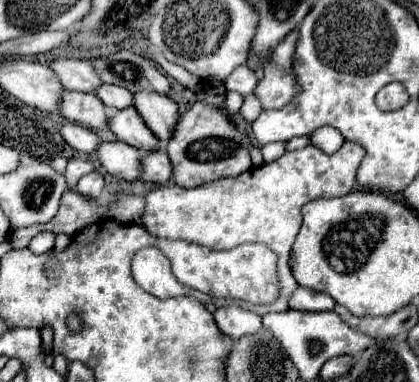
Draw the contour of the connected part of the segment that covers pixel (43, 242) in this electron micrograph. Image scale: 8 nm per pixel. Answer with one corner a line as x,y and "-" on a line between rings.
41,232
41,234
37,234
37,236
31,240
29,250
31,250
33,254
47,254
47,252
53,250
53,246
55,246
55,234
51,234
51,232

